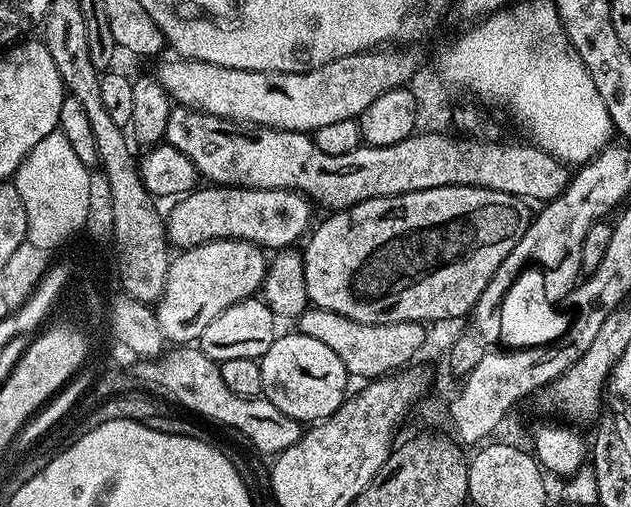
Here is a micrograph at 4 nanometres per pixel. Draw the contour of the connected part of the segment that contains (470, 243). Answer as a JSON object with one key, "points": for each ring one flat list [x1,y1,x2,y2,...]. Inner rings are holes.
{"points":[[445,186,444,188,430,188,429,190,417,190,407,192,404,196,386,196,385,198,373,198,363,201,343,211,332,211,319,225,314,225,310,233,311,241,307,244,307,252,302,253,303,269,305,270,305,284,307,297,316,308,333,310,355,322,366,324,392,324,393,322,405,322,406,320,455,320,463,316,471,307,474,309,480,303,480,296,486,288,486,284,494,276,494,272,505,261,505,256,522,240,527,228,533,221,532,205,522,196,505,194,488,188,474,188,473,186]]}

